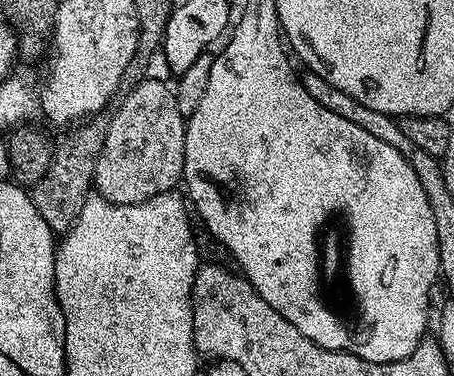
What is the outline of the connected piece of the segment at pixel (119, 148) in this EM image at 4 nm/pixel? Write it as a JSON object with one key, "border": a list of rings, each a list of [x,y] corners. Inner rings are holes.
{"border":[[[145,79],[118,102],[119,110],[110,114],[105,135],[105,147],[97,159],[93,189],[114,205],[139,205],[153,199],[153,195],[170,193],[182,182],[185,167],[185,131],[187,122],[177,111],[177,99],[172,86],[166,81]]]}

